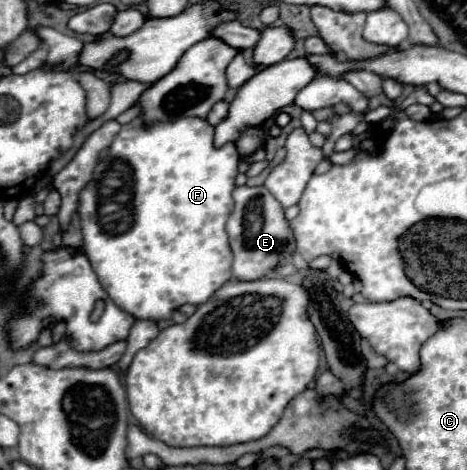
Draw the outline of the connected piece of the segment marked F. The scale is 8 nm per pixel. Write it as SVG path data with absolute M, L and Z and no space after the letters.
M137 117L131 123L121 127L121 131L115 135L115 139L109 147L109 155L97 165L93 181L79 195L79 215L81 215L85 255L91 261L91 267L95 269L99 283L103 285L103 289L107 289L109 297L113 299L113 303L117 307L131 313L135 319L151 319L151 321L169 319L173 309L177 309L179 305L183 305L183 303L201 305L215 293L215 289L219 289L223 283L227 283L231 279L231 259L233 259L233 255L231 255L231 249L229 249L227 233L225 233L225 221L227 221L227 217L233 209L231 191L235 189L235 175L239 173L237 171L239 161L241 161L241 157L239 157L233 143L227 143L219 149L213 147L213 127L205 119L185 117L185 119L173 121L173 123L169 121L169 123L157 123L153 127L143 127L141 119Z

